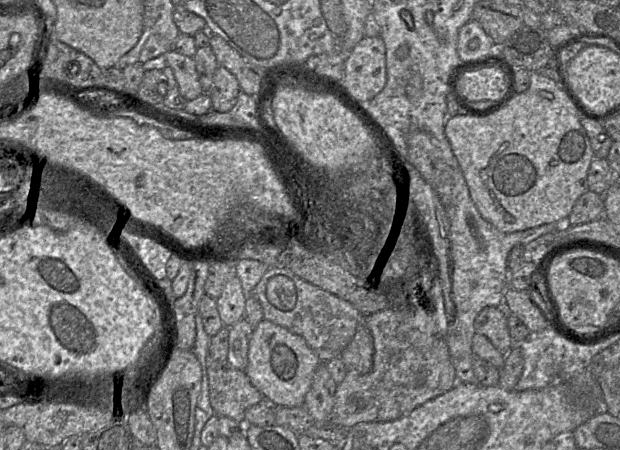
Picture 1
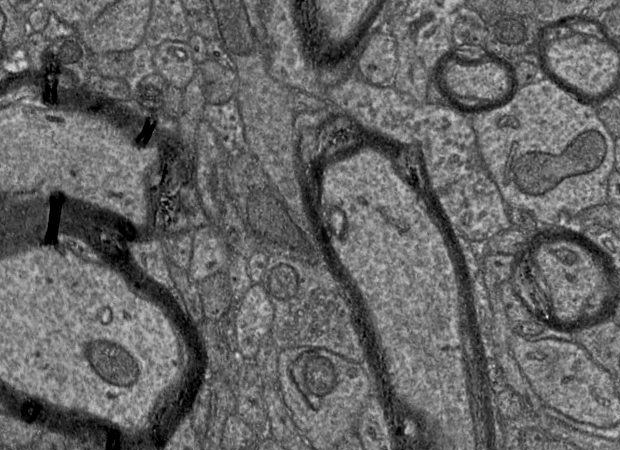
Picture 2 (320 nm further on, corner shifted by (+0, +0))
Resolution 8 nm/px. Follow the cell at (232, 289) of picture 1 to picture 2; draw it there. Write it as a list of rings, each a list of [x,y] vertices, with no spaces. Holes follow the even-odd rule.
[[[252,284],[236,304],[237,350],[244,360],[253,361],[263,340],[269,338],[274,308],[262,284]]]

